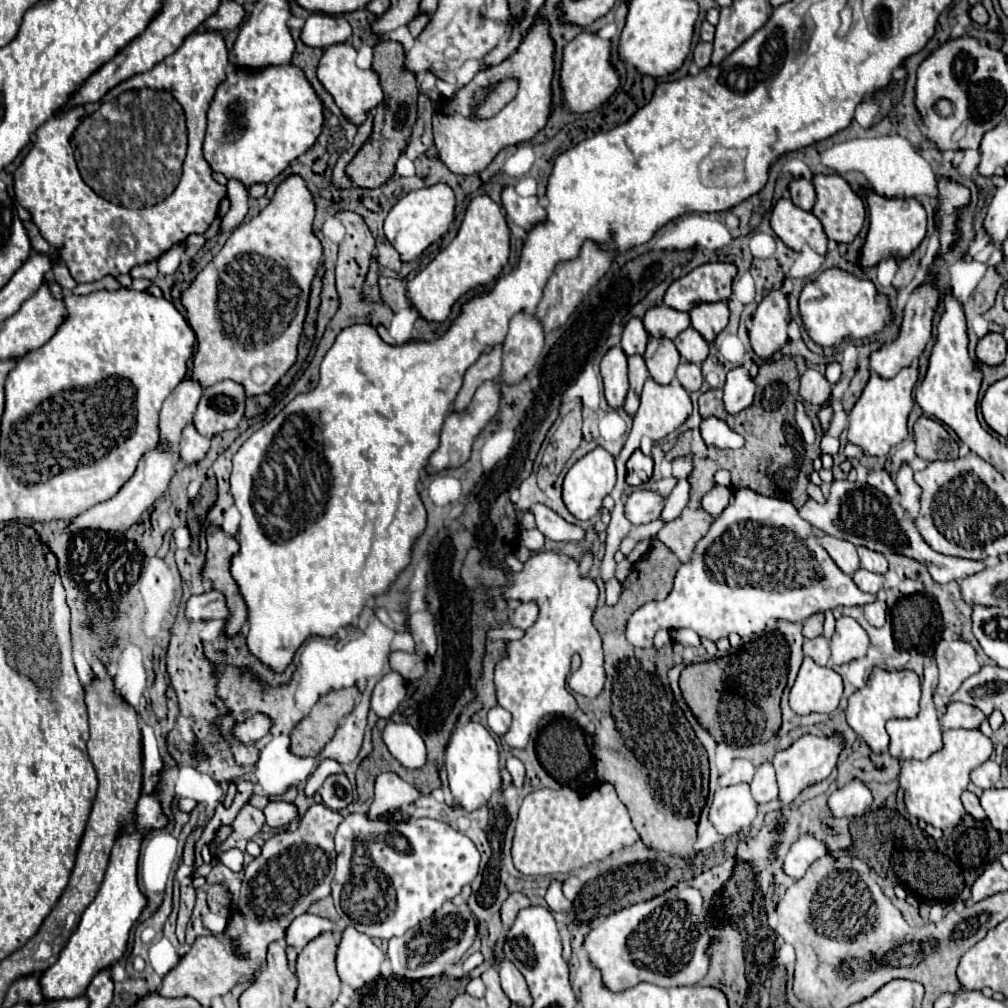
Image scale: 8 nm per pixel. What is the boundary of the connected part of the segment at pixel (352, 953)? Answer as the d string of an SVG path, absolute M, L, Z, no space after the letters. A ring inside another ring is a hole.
M353 926L343 932L337 950L337 974L341 982L349 984L353 990L363 988L381 976L383 960L385 954L367 934L357 932Z

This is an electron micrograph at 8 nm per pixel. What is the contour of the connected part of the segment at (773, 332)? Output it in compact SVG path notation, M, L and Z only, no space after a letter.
M773 288L757 306L749 326L751 348L761 360L771 360L787 344L787 320L787 296L779 288Z

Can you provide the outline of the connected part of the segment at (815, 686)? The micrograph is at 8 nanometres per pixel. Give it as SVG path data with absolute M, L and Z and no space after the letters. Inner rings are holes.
M805 658L791 688L789 704L791 710L801 716L813 712L833 712L839 706L841 694L841 676L831 668L817 666L811 658Z

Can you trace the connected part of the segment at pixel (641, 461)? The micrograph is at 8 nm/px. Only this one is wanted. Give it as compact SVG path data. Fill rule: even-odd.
M641 450L633 452L633 456L627 460L627 484L641 486L651 476L653 476L653 460L645 456Z

